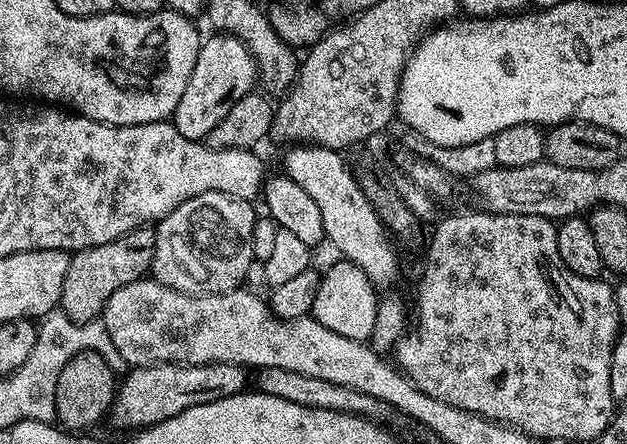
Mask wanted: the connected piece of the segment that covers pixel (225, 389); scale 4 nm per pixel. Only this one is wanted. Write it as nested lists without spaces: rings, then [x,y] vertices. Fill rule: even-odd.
[[[152,363],[146,367],[135,367],[124,376],[126,379],[120,380],[107,419],[117,427],[154,427],[159,425],[159,421],[167,421],[167,417],[175,417],[191,409],[191,405],[203,405],[241,394],[247,387],[245,375],[246,368],[230,363],[208,363],[190,367],[183,363]]]

